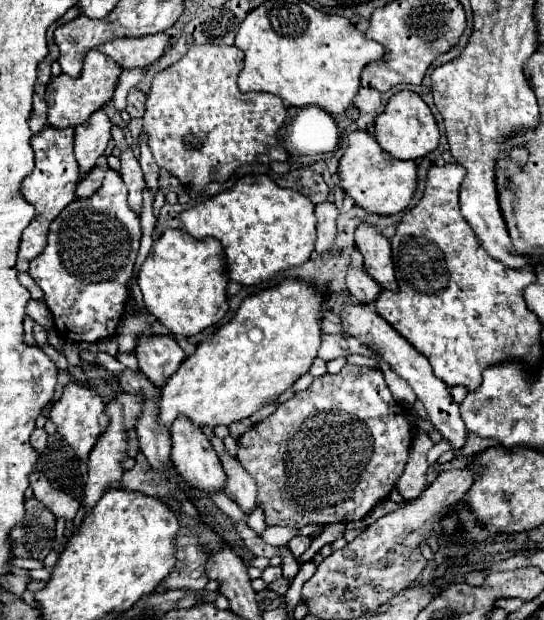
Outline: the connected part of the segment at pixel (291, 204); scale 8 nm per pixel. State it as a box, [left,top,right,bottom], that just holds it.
[181,175,315,285]

